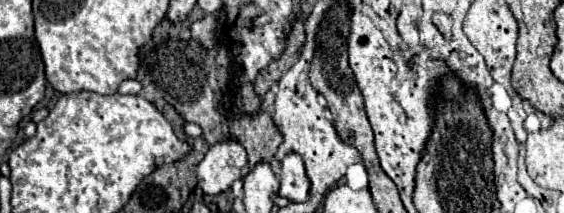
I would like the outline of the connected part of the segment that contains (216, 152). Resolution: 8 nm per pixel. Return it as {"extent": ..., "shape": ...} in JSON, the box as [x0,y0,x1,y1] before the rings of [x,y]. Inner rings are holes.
{"extent":[196,139,246,195],"shape":[[[236,139],[220,141],[208,149],[196,167],[198,185],[206,195],[218,195],[230,189],[232,183],[242,177],[242,169],[246,165],[246,149]]]}

